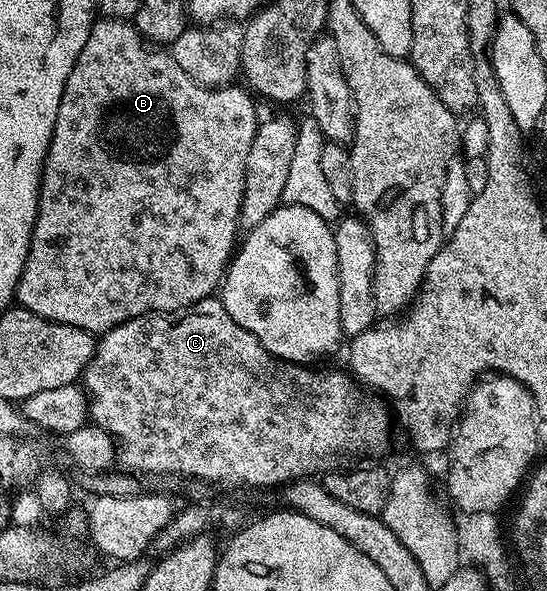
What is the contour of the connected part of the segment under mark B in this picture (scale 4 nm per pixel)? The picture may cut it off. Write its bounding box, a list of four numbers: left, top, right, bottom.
[16,19,259,334]

